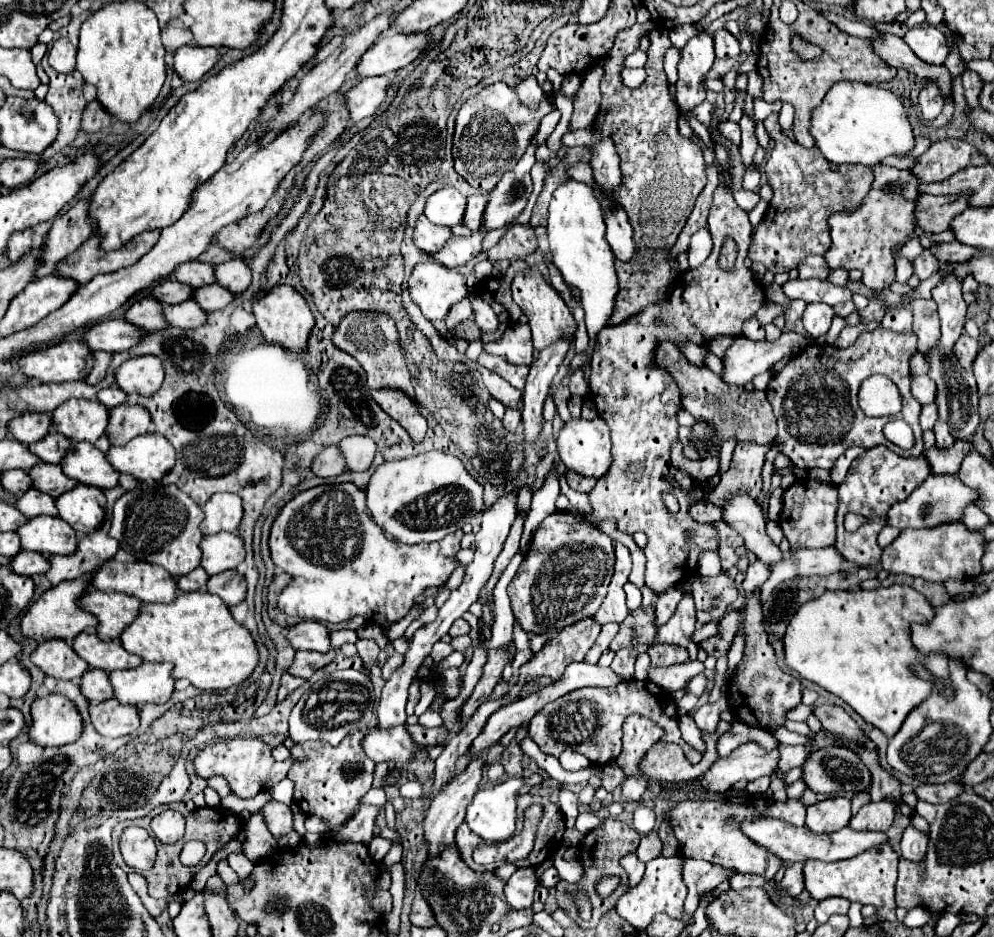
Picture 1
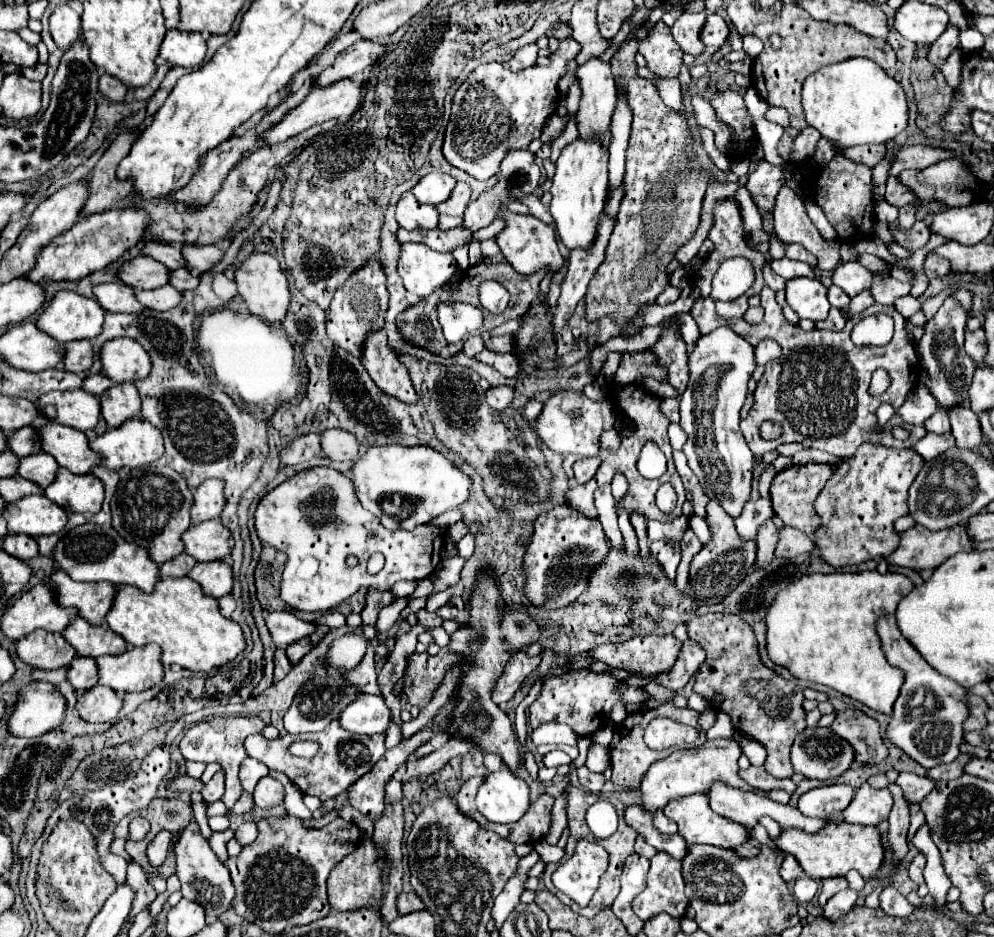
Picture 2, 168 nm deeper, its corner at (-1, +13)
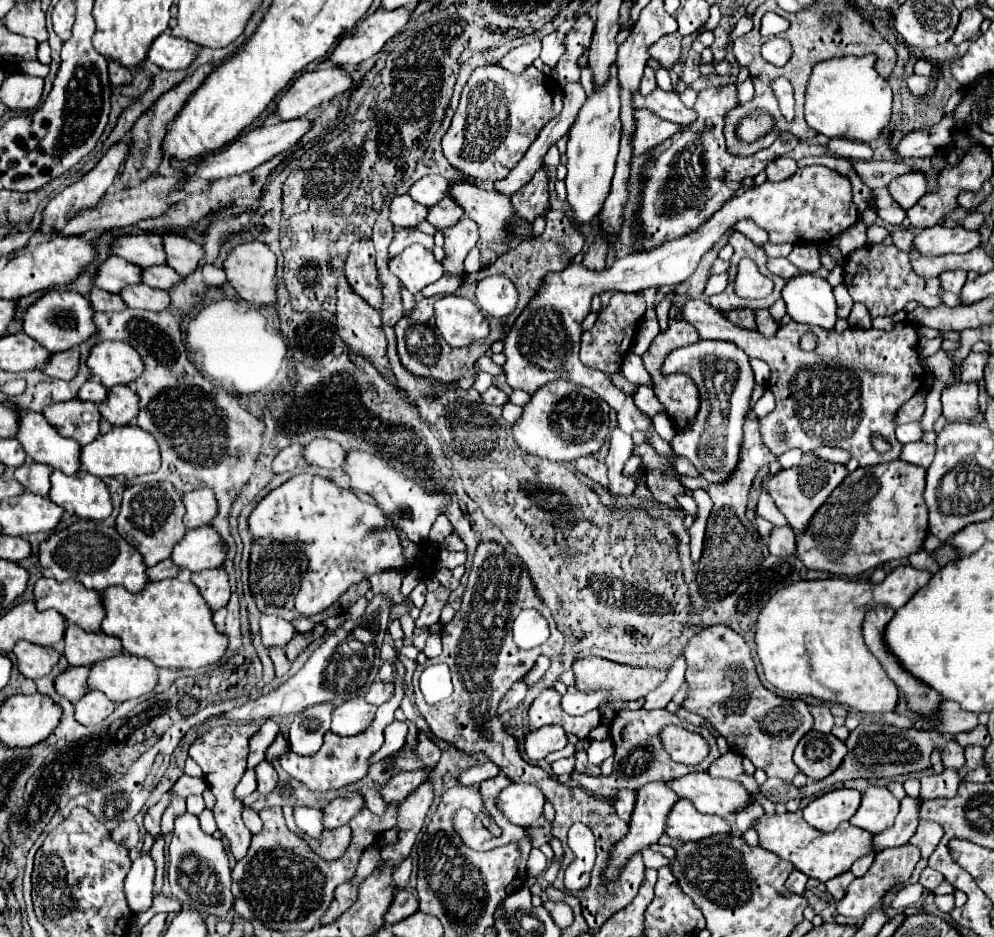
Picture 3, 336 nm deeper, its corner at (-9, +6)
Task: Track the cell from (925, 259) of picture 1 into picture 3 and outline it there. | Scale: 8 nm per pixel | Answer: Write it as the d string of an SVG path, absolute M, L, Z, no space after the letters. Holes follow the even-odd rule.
M944 271L940 275L940 281L942 281L944 291L952 291L952 293L958 295L964 281L966 281L966 271Z

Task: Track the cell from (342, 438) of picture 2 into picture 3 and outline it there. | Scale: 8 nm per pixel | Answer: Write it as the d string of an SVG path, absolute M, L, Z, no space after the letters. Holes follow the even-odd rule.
M314 439L304 447L304 461L324 469L338 469L344 465L346 451L330 439Z

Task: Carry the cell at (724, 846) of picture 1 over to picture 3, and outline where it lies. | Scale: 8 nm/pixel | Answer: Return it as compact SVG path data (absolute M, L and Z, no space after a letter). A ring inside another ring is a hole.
M680 799L666 817L666 835L680 841L698 841L716 833L730 833L730 825L718 815L702 815L690 801Z

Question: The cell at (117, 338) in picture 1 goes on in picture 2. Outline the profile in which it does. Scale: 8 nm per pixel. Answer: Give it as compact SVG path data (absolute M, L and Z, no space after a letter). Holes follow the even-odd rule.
M62 290L38 316L36 326L66 344L72 340L98 336L98 332L102 332L104 316L106 310L96 300Z

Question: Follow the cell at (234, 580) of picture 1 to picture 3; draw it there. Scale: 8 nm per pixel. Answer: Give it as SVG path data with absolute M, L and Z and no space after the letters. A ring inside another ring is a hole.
M218 567L214 571L192 573L192 583L200 589L206 605L212 611L226 607L226 603L230 599L230 583L228 583L228 573L222 567Z

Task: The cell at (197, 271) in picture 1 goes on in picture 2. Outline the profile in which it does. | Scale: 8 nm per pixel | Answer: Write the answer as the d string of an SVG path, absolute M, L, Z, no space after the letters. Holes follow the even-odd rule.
M148 242L144 248L146 256L152 256L156 260L160 260L162 264L166 264L170 270L176 268L186 268L184 256L180 246L172 246L172 244L160 244L160 242Z

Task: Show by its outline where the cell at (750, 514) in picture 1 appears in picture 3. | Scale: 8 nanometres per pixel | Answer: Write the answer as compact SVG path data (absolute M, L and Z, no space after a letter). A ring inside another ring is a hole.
M696 341L674 349L664 359L662 373L684 373L696 381L700 391L698 419L692 429L670 441L674 453L686 457L704 479L712 483L724 481L736 469L742 445L742 425L750 411L748 403L754 389L754 373L750 369L748 355L728 341Z

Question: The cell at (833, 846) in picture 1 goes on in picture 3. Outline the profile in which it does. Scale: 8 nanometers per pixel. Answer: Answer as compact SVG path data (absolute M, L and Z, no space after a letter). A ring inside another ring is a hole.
M688 773L666 783L680 799L690 799L694 807L708 815L730 817L736 811L742 811L750 793L732 779L712 779L708 773Z

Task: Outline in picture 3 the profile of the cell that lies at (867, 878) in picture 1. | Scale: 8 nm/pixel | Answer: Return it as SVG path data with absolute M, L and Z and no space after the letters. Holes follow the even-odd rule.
M800 811L796 813L784 813L784 815L762 815L756 821L756 833L758 843L762 849L776 853L780 859L790 861L798 871L802 871L808 877L814 877L818 881L828 881L844 871L850 869L850 865L872 851L872 835L864 829L858 829L850 825L848 821L842 823L834 833L822 833L808 825Z

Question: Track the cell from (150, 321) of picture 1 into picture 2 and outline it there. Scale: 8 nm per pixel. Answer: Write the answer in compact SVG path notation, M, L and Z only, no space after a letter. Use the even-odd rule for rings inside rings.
M112 282L112 284L98 284L94 288L94 296L98 304L108 312L142 312L146 310L142 304L138 304L138 298L134 290L128 284Z

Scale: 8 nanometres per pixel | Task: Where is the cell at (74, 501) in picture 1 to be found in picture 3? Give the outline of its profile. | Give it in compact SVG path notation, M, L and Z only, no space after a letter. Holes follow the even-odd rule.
M80 469L78 473L74 475L64 475L62 471L54 471L50 475L50 501L54 501L58 507L66 509L70 515L78 515L80 519L92 519L92 521L98 521L98 519L106 519L110 513L112 513L112 501L110 501L110 493L108 493L108 487L104 485L102 479L90 475L86 469Z

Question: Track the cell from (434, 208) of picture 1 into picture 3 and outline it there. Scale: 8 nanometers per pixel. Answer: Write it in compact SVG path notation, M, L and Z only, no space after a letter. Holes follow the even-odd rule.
M426 175L422 179L418 179L408 195L418 201L420 205L424 207L432 207L434 203L438 203L442 197L448 197L448 191L450 191L450 183L448 179L440 177L440 175Z

